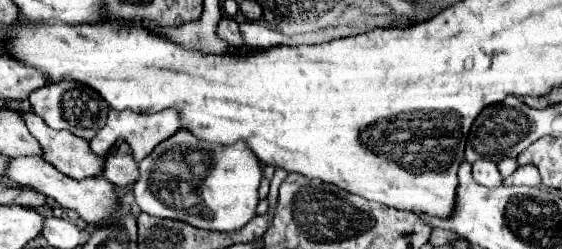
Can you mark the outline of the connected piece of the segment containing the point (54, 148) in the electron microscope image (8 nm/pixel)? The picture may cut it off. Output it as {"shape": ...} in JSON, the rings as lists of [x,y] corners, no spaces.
{"shape":[[[18,112],[18,114],[24,118],[30,134],[40,142],[44,160],[50,162],[56,170],[76,180],[100,176],[104,158],[96,156],[90,150],[88,140],[72,136],[72,132],[60,132],[50,128],[34,112]]]}

